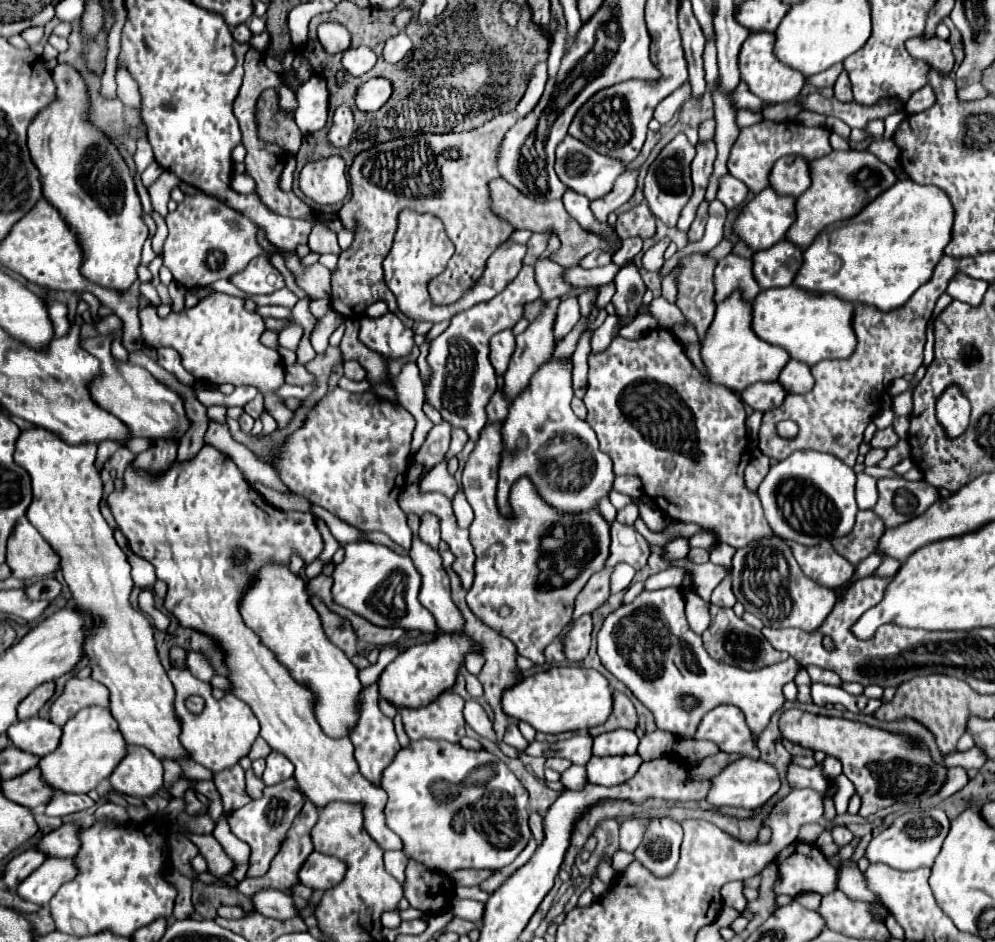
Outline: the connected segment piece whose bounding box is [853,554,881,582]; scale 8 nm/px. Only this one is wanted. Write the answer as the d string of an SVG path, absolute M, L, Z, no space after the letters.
M871 554L869 558L863 558L863 560L857 564L857 572L853 572L853 582L855 582L855 578L859 578L859 576L869 576L879 564L881 564L881 556L877 556L877 554Z

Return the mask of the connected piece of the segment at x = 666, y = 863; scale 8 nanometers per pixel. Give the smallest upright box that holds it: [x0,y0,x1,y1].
[633,818,683,878]

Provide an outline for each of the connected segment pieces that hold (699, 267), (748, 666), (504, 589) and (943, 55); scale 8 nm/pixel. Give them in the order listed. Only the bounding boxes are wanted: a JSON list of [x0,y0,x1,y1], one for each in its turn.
[[677,254,715,336],[703,606,789,670],[463,422,609,664],[905,36,955,74]]

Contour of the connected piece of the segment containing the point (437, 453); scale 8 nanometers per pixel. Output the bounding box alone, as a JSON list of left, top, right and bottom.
[415,422,451,478]

